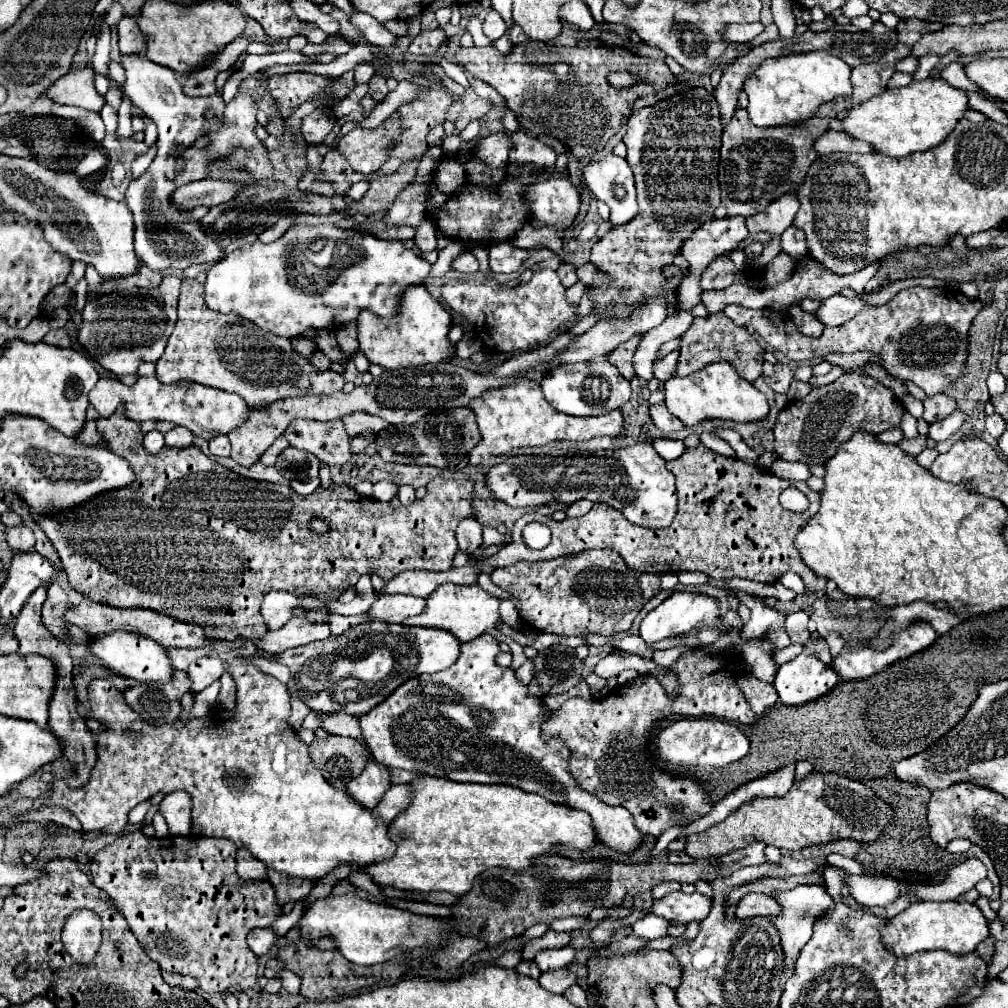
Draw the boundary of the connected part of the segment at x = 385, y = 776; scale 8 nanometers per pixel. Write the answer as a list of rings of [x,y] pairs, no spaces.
[[[368,753],[368,763],[362,769],[360,775],[356,775],[348,785],[346,791],[354,797],[360,799],[366,809],[372,809],[380,803],[384,793],[390,789],[390,769],[380,765],[370,753]]]

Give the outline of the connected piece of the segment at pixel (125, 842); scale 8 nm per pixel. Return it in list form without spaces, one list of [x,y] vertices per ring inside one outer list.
[[[134,831],[100,849],[90,863],[90,871],[92,883],[110,895],[110,901],[128,921],[130,931],[162,971],[190,975],[206,993],[246,991],[258,981],[258,957],[250,951],[246,937],[252,929],[270,927],[282,915],[282,907],[270,881],[242,881],[238,877],[234,857],[236,845],[232,841],[200,835],[156,839]]]

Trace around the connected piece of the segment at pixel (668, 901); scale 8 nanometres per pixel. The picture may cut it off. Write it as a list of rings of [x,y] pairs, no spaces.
[[[674,891],[660,901],[654,901],[652,913],[658,917],[664,917],[670,923],[688,925],[692,921],[704,921],[710,913],[710,907],[712,907],[712,901],[702,893],[688,895],[684,891]]]

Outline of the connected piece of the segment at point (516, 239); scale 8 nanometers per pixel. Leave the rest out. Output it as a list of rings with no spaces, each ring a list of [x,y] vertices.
[[[528,223],[512,235],[510,243],[514,247],[526,247],[526,249],[544,243],[554,253],[560,253],[560,247],[562,247],[562,241],[556,239],[556,237],[552,237],[552,231],[550,229],[536,229],[536,227],[528,225]]]

